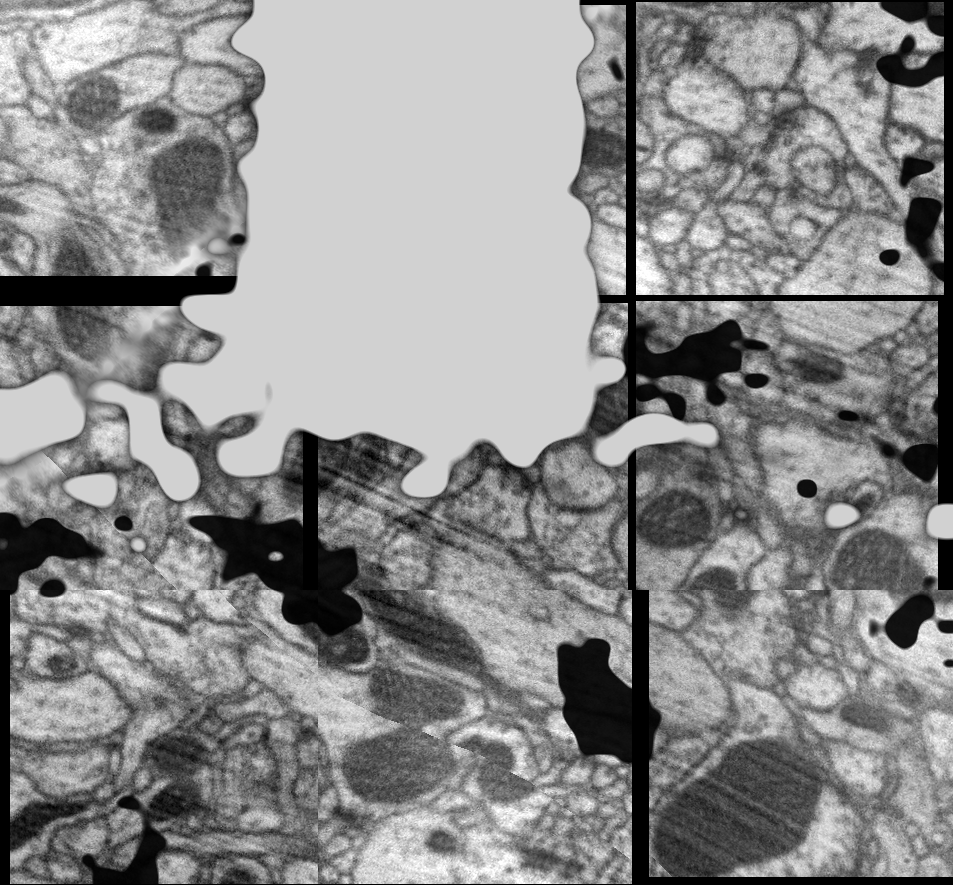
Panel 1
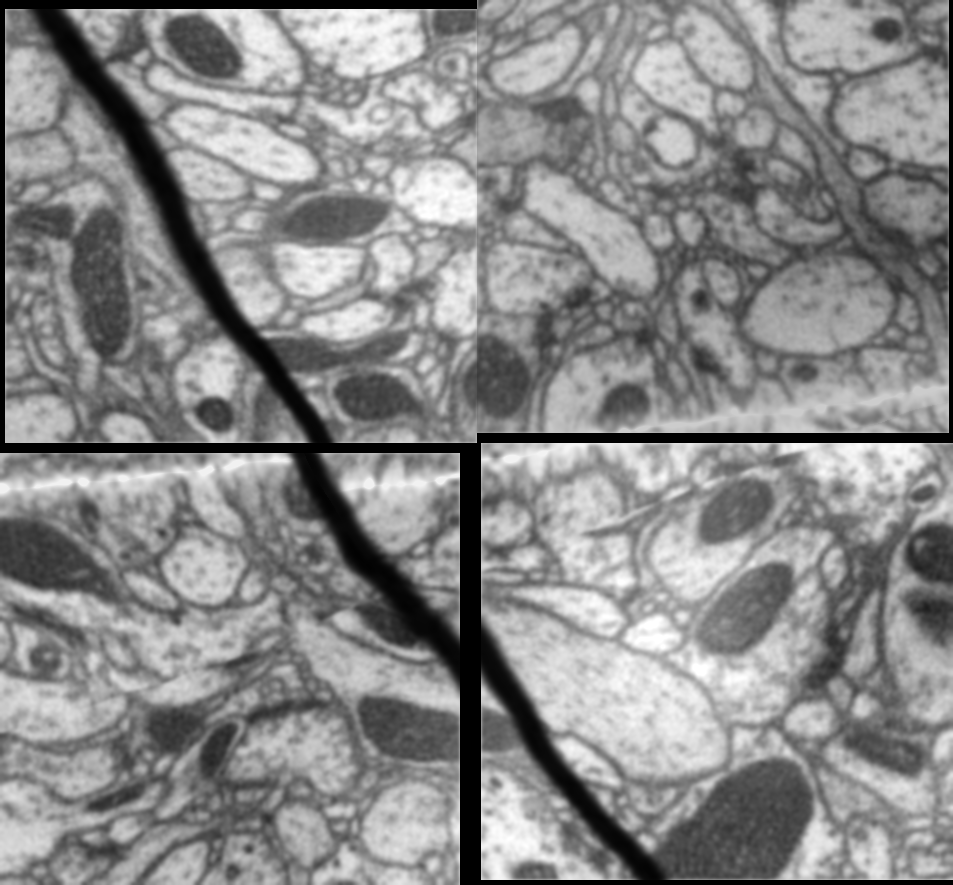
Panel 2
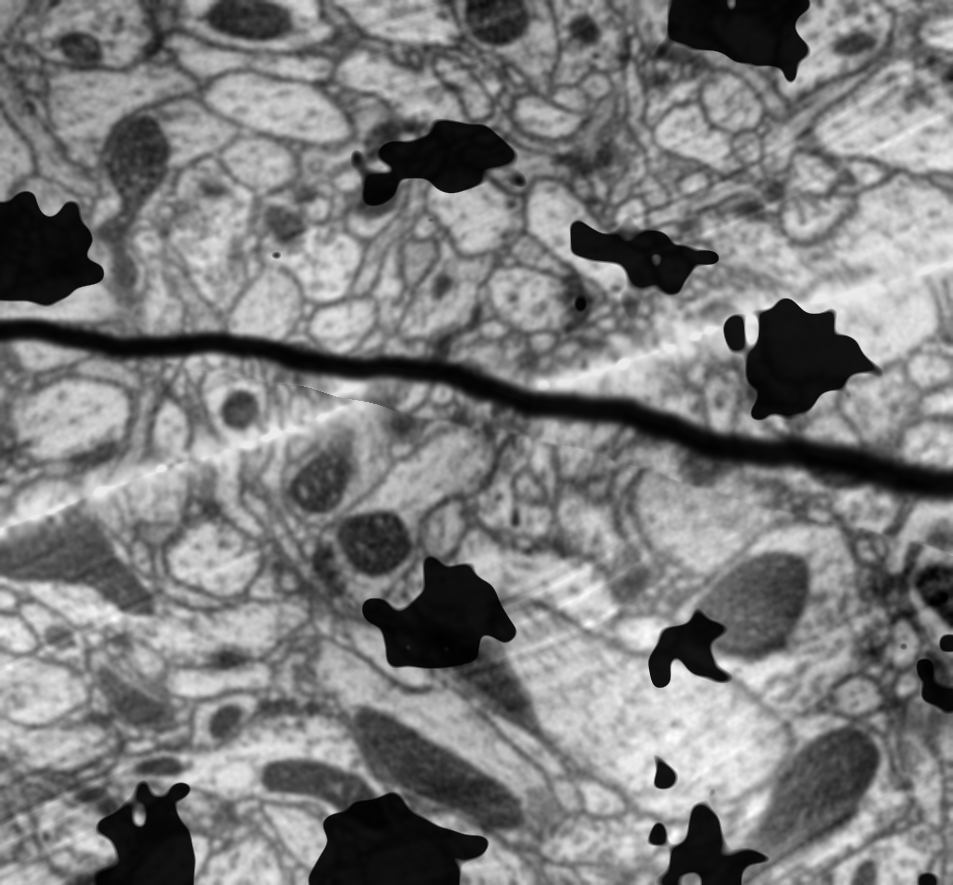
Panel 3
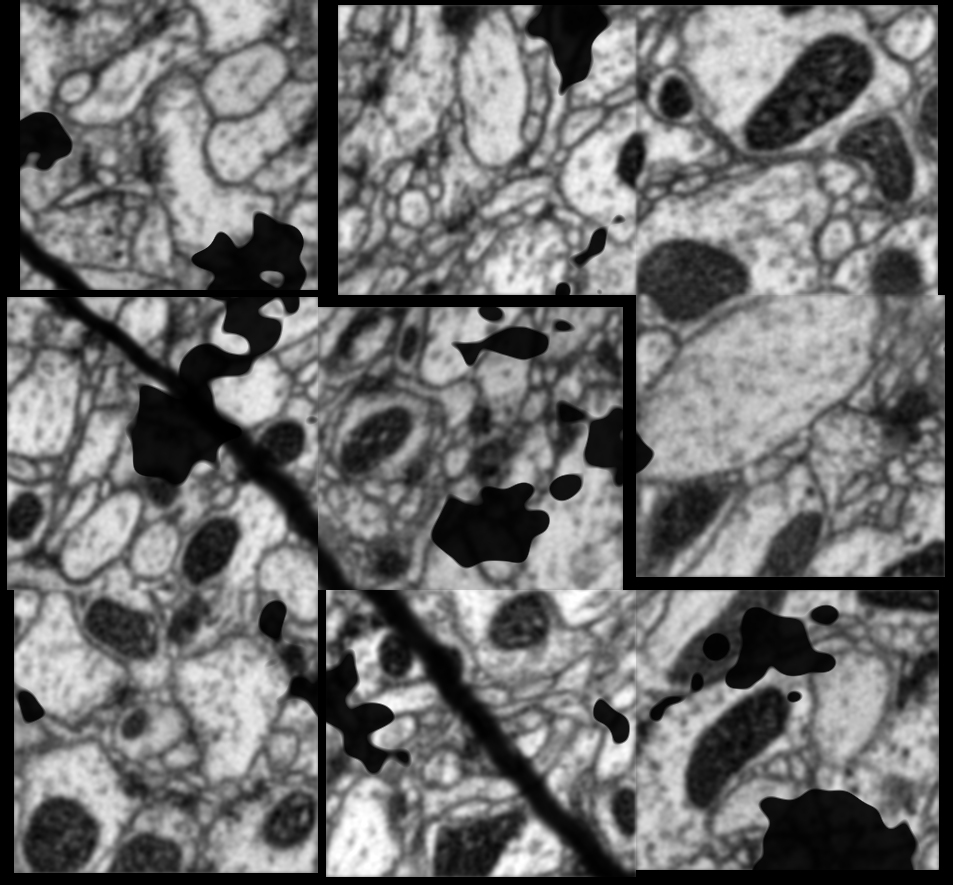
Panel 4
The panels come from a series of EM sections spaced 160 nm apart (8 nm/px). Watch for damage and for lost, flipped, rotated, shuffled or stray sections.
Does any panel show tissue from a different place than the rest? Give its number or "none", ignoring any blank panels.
none

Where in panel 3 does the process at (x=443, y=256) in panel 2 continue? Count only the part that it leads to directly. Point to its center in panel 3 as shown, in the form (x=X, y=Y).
(x=418, y=258)

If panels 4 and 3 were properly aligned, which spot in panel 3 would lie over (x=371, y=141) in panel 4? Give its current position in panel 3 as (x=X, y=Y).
(x=712, y=221)

